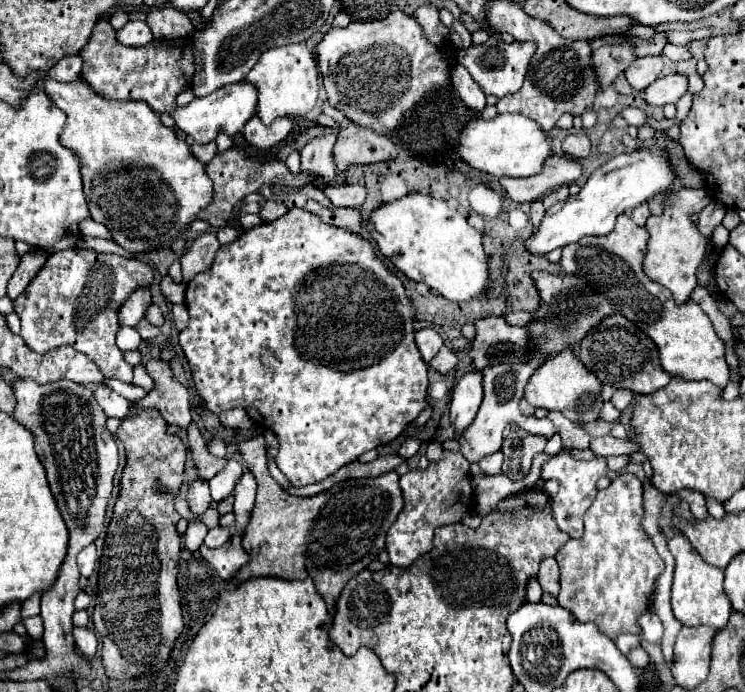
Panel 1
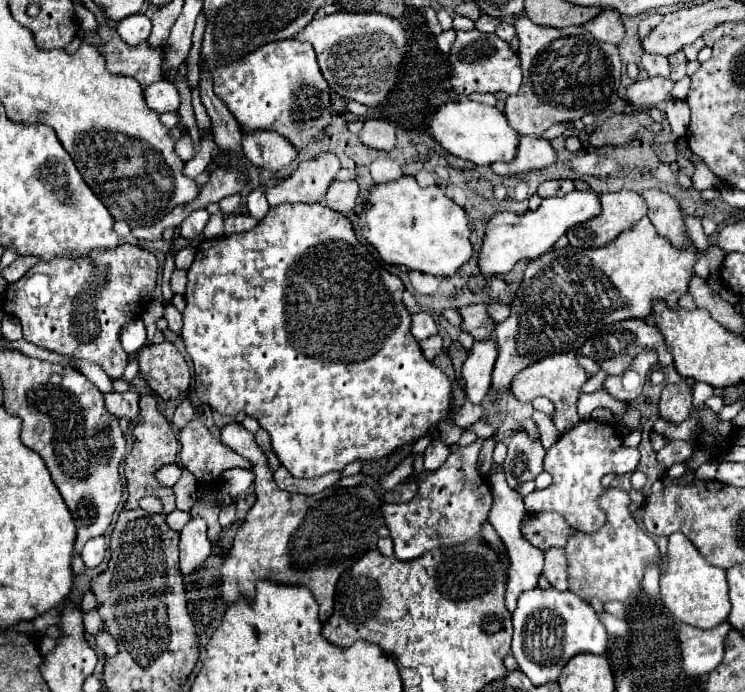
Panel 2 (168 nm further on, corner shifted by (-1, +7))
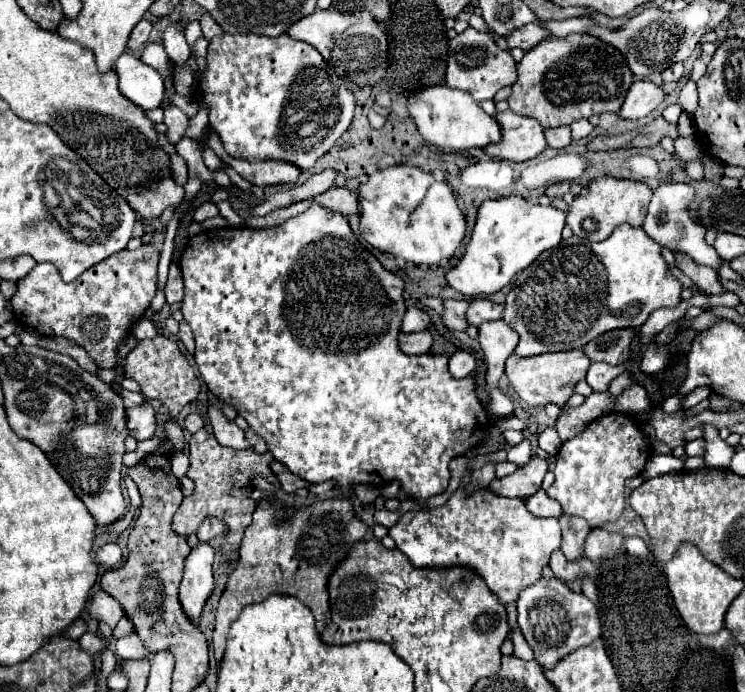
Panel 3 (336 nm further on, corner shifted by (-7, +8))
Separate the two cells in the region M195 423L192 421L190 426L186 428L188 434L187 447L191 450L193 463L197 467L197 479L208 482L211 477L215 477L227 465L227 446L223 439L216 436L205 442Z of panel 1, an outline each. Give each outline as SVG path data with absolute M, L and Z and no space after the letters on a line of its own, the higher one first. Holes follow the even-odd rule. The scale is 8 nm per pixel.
M192 421L190 426L186 428L188 434L187 447L191 450L193 463L197 467L197 479L208 482L211 477L215 477L219 471L225 468L228 459L217 458L209 453L208 446L195 423Z
M212 437L208 442L206 442L208 446L208 451L212 456L217 458L226 458L226 442L219 437Z

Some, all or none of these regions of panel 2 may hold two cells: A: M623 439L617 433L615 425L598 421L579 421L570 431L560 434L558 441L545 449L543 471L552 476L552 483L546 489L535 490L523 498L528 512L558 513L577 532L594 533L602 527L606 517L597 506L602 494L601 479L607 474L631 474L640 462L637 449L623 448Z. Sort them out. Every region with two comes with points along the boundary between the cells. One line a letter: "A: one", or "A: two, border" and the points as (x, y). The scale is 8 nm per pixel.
A: one

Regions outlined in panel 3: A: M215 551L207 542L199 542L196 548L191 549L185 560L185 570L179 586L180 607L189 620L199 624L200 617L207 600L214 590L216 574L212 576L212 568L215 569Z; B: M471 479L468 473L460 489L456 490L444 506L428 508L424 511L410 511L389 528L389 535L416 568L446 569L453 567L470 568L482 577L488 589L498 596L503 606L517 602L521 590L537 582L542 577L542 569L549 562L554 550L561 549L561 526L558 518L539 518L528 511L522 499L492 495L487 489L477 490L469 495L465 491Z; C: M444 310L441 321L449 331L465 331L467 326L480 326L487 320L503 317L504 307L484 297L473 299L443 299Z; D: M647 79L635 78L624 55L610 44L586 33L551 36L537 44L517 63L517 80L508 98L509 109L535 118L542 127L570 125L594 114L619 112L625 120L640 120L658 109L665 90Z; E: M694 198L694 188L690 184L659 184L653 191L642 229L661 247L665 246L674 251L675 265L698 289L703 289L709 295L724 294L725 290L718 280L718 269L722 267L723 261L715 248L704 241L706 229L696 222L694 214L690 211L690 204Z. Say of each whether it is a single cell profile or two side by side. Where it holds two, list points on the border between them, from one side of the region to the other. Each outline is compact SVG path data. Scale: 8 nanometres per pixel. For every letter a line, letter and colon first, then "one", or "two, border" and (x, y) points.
A: one
B: one
C: two, border (471, 299), (464, 312), (464, 319), (468, 325)
D: two, border (636, 78), (627, 90), (619, 111)
E: two, border (674, 251), (686, 253), (699, 263), (704, 263), (717, 271)

